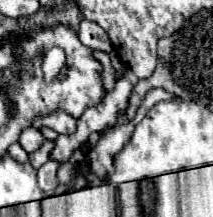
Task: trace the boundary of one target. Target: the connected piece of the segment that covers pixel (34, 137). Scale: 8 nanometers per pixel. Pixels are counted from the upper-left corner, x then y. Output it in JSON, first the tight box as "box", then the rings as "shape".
{"box":[19,128,43,154],"shape":[[[27,128],[27,130],[23,130],[23,134],[21,134],[21,138],[19,138],[19,144],[21,144],[21,148],[27,152],[27,154],[31,154],[31,152],[35,152],[35,150],[39,150],[39,146],[43,144],[43,134],[39,132],[39,128]]]}

